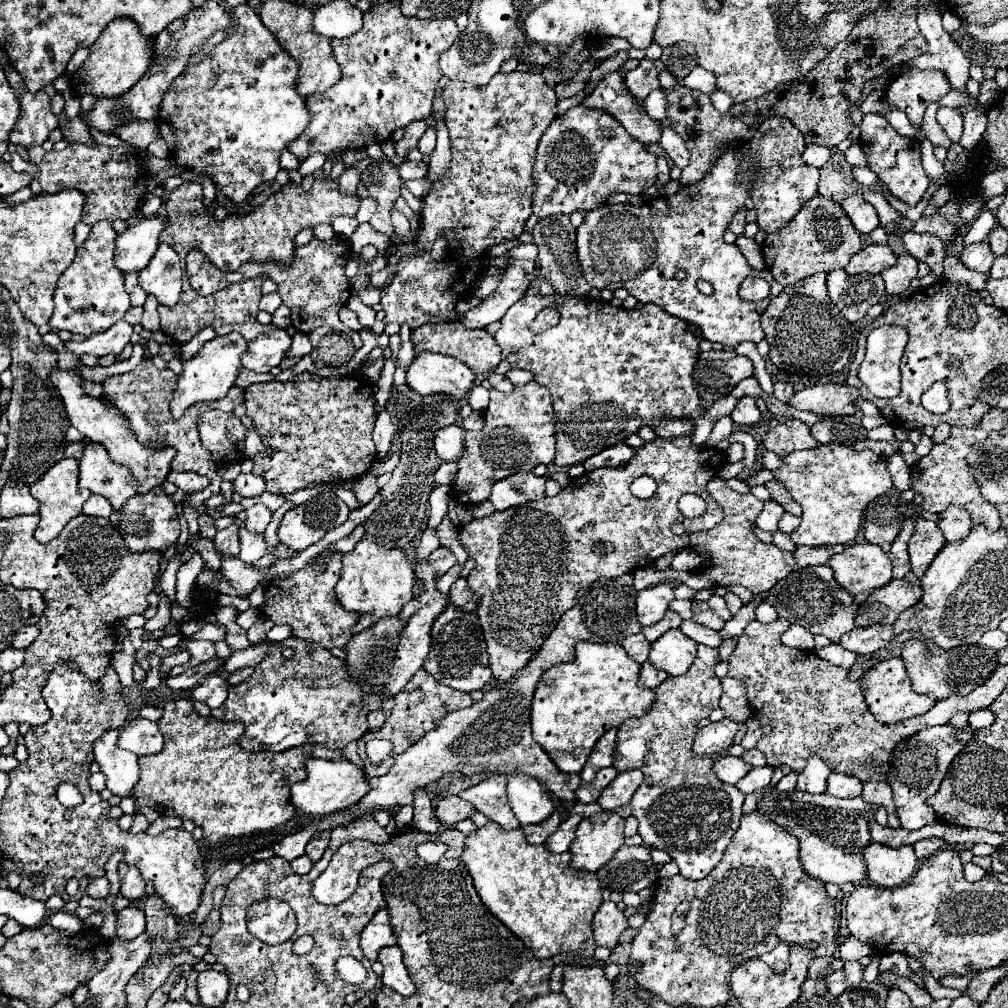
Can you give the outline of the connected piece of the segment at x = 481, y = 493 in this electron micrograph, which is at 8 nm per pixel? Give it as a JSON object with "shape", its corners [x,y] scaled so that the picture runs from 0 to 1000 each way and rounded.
{"shape":[[[526,378],[510,384],[508,390],[486,386],[486,402],[480,408],[478,428],[462,428],[460,449],[454,455],[454,469],[448,479],[450,493],[458,501],[478,499],[486,493],[486,483],[514,467],[528,467],[532,461],[550,457],[550,418],[548,396],[542,384]]]}

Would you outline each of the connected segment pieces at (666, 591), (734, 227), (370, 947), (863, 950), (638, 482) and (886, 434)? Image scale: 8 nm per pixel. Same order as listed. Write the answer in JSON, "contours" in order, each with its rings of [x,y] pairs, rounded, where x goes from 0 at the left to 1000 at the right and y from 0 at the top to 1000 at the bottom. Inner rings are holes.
{"contours":[[[[655,578],[635,586],[631,592],[631,610],[635,620],[641,622],[653,618],[659,612],[667,594],[669,594],[669,584],[665,578]]],[[[732,207],[730,209],[730,213],[726,215],[726,219],[724,219],[724,223],[722,223],[722,227],[726,229],[726,231],[730,231],[730,233],[734,233],[736,229],[738,229],[738,223],[740,223],[740,209],[738,207]]],[[[377,902],[369,914],[363,918],[363,922],[357,928],[357,939],[359,939],[359,947],[365,953],[373,953],[375,943],[379,939],[387,939],[393,938],[393,930],[387,922],[387,912],[385,912],[385,904]]],[[[843,928],[839,932],[839,936],[835,936],[835,939],[833,939],[833,951],[835,953],[853,953],[865,944],[866,940],[863,938],[855,936]]],[[[643,472],[631,474],[625,482],[626,489],[635,495],[646,493],[651,485],[651,478]]],[[[881,420],[873,422],[873,424],[865,426],[865,428],[861,428],[861,436],[865,436],[865,438],[881,438],[881,439],[885,439],[893,447],[893,438],[887,432],[887,424],[881,422]]]]}

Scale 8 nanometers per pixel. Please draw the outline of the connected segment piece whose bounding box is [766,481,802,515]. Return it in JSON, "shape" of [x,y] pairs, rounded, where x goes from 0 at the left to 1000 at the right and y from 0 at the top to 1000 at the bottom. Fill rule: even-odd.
{"shape":[[[762,477],[762,479],[760,479],[760,485],[764,487],[766,495],[768,495],[770,499],[774,499],[774,501],[780,505],[780,509],[796,511],[796,503],[782,491],[782,487],[780,487],[772,477]]]}

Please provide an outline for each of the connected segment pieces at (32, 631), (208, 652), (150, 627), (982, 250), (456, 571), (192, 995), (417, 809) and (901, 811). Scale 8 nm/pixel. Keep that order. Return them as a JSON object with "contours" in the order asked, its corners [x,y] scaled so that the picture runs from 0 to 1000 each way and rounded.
{"contours":[[[[28,620],[28,622],[22,622],[20,628],[16,628],[14,636],[12,636],[12,642],[14,644],[26,644],[36,632],[38,632],[40,624],[36,620]]],[[[181,634],[183,636],[183,644],[190,648],[188,656],[183,658],[183,660],[177,660],[177,662],[171,662],[169,664],[169,670],[179,670],[183,668],[185,664],[196,660],[196,658],[202,658],[202,656],[208,656],[210,652],[214,652],[214,646],[212,646],[212,638],[210,636],[188,636],[188,634]]],[[[159,590],[159,598],[157,598],[157,606],[151,614],[145,616],[143,624],[147,627],[161,625],[169,618],[169,594],[165,590]]],[[[974,239],[974,241],[968,241],[968,243],[958,245],[958,247],[954,249],[954,253],[952,253],[952,259],[954,259],[960,267],[964,267],[964,269],[968,269],[968,271],[980,271],[982,265],[984,265],[986,253],[984,253],[984,249],[982,249],[982,243],[980,243],[978,239]]],[[[450,561],[442,570],[438,570],[437,574],[433,574],[433,582],[435,582],[438,588],[444,588],[446,580],[456,572],[456,566],[458,566],[458,561]]],[[[190,961],[190,963],[188,963],[188,969],[187,969],[187,979],[185,979],[185,985],[183,985],[183,989],[185,989],[188,995],[192,995],[192,997],[198,995],[198,993],[196,993],[196,983],[194,983],[194,969],[196,969],[196,963]]],[[[413,783],[411,787],[411,813],[409,813],[409,818],[417,824],[423,824],[427,828],[437,828],[435,820],[437,816],[433,814],[433,809],[431,809],[431,799],[429,799],[429,793],[425,791],[425,787],[421,783]]],[[[935,719],[935,721],[921,721],[905,729],[903,733],[895,735],[887,743],[881,777],[887,785],[887,799],[897,822],[907,824],[917,818],[925,818],[929,814],[929,807],[923,805],[919,793],[931,785],[944,753],[956,743],[956,739],[962,733],[964,733],[962,721],[958,721],[956,725],[948,725],[944,719]]]]}

